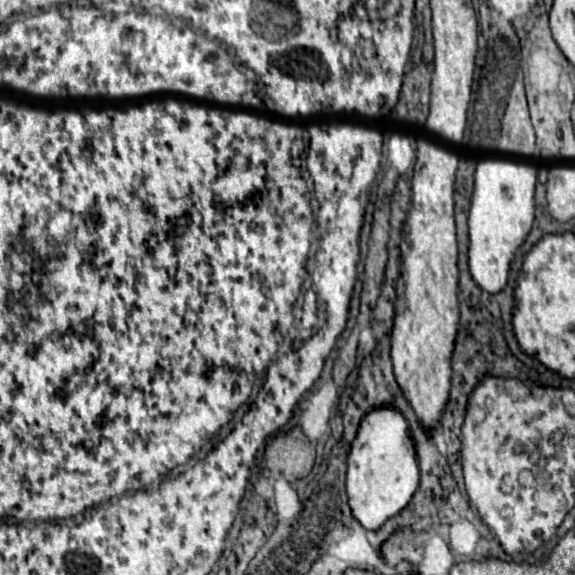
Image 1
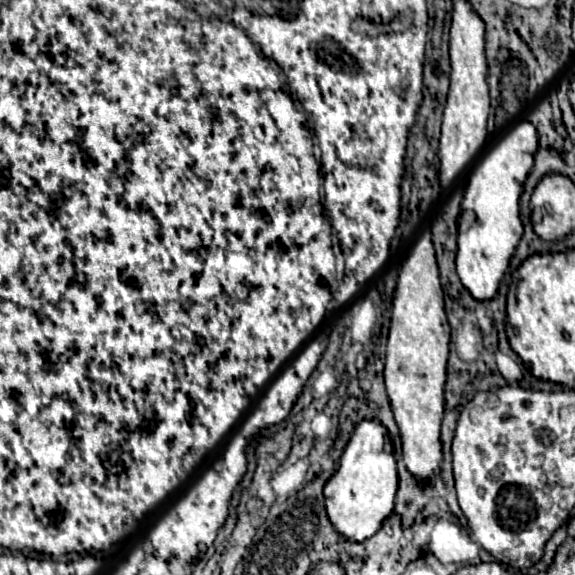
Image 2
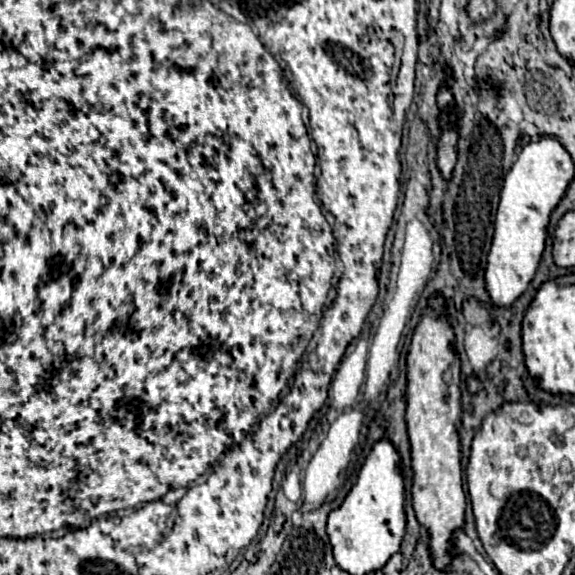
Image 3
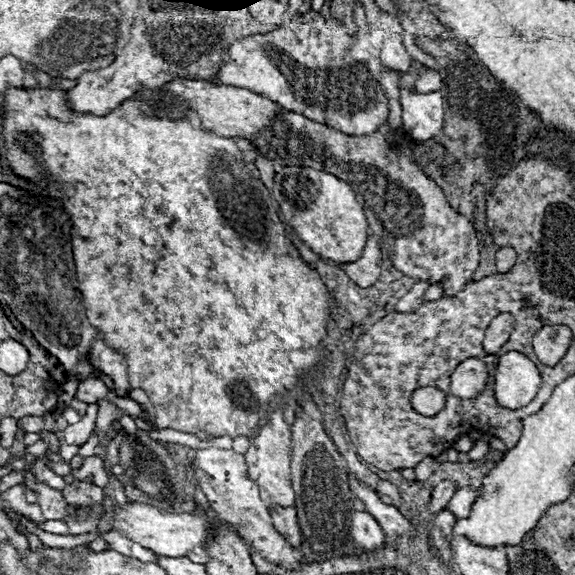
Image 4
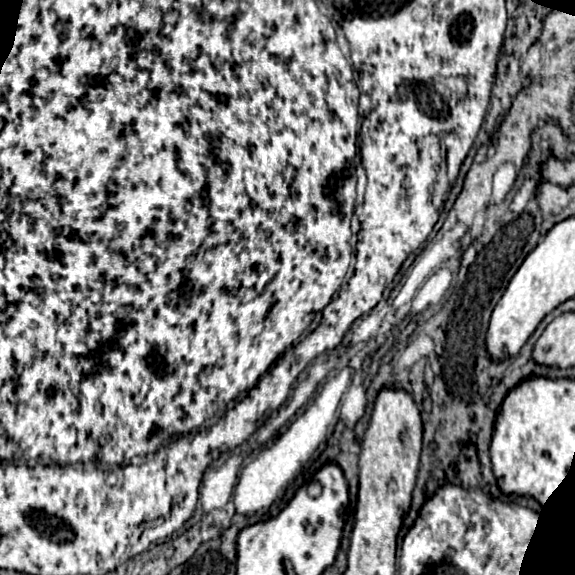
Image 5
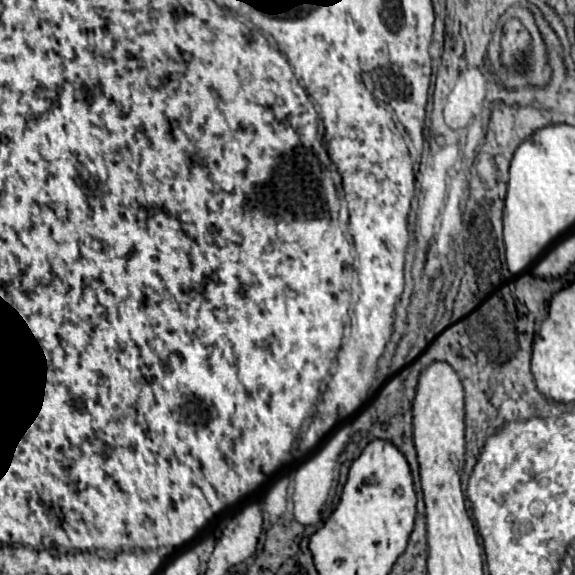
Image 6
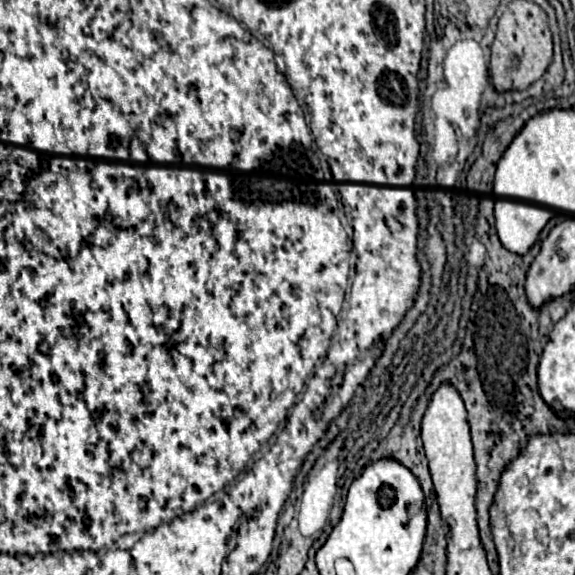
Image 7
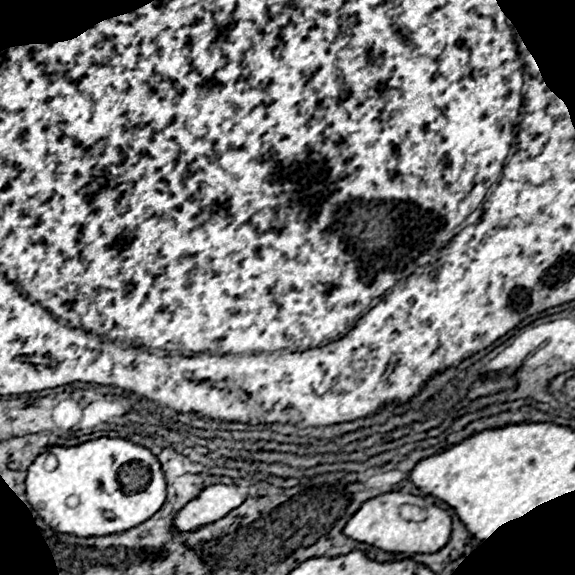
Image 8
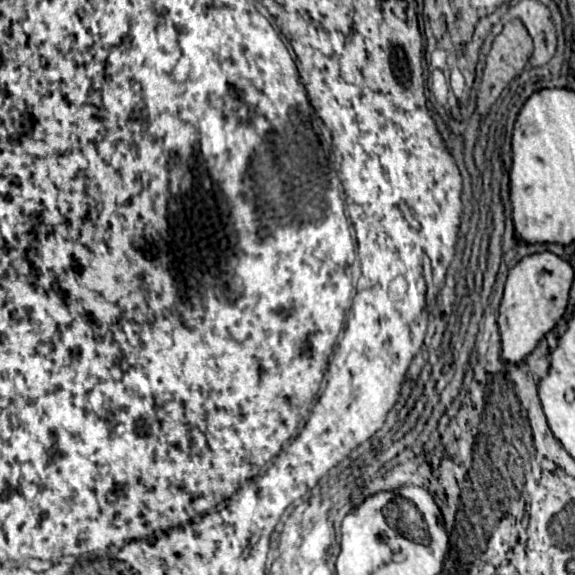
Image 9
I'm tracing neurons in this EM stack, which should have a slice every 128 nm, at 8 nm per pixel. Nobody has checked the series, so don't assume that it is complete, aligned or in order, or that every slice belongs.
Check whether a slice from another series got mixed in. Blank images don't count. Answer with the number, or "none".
4

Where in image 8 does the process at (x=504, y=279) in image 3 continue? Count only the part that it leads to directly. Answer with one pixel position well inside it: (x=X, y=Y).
(x=517, y=481)

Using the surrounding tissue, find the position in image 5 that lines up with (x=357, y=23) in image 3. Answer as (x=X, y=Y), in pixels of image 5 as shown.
(x=432, y=51)

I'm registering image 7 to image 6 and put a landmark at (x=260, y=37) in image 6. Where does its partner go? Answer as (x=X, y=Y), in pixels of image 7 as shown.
(x=249, y=37)

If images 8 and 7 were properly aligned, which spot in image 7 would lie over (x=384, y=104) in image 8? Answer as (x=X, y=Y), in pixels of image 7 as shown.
(x=162, y=134)

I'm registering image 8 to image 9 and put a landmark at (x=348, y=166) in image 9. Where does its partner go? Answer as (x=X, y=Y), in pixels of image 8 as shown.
(x=419, y=286)

